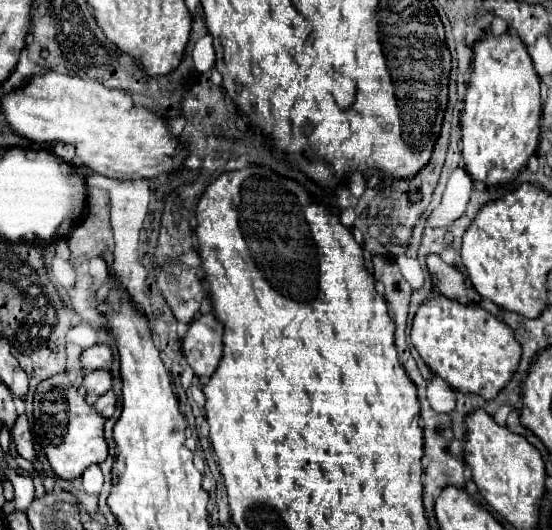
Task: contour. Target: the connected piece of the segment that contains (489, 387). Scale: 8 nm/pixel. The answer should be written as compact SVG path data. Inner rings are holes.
M435 294L423 302L413 318L411 326L411 342L429 366L429 370L437 376L441 376L451 388L459 392L475 392L481 394L483 398L495 398L495 394L511 380L513 372L517 370L519 358L521 358L521 346L511 334L511 328L493 316L489 310L477 306L477 304L461 304L455 302L443 294Z

